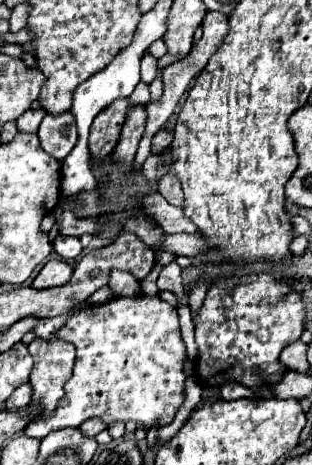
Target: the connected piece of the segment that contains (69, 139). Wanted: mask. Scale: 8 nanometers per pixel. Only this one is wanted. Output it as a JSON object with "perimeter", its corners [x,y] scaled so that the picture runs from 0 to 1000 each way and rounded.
{"perimeter":[[[154,243],[128,265],[122,295],[135,320],[154,333],[199,346],[250,303],[250,282],[231,243],[192,243],[192,247]]]}

